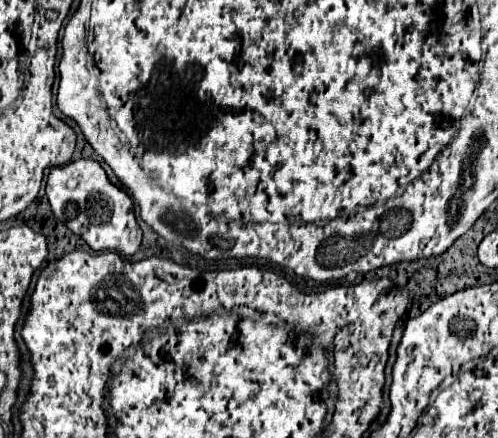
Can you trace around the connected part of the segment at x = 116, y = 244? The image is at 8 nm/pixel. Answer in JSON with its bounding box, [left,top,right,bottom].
[46,160,142,256]

